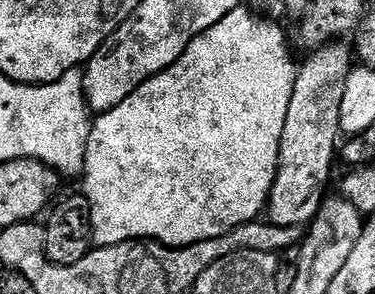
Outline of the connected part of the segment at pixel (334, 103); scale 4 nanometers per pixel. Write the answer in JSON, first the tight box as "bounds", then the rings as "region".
{"bounds":[265,43,353,227],"region":[[[328,43],[308,57],[295,74],[293,99],[289,99],[289,115],[285,115],[285,131],[279,144],[279,170],[265,206],[266,220],[277,227],[303,227],[318,215],[331,164],[337,161],[335,137],[340,136],[341,99],[353,68],[353,53],[343,43]]]}

